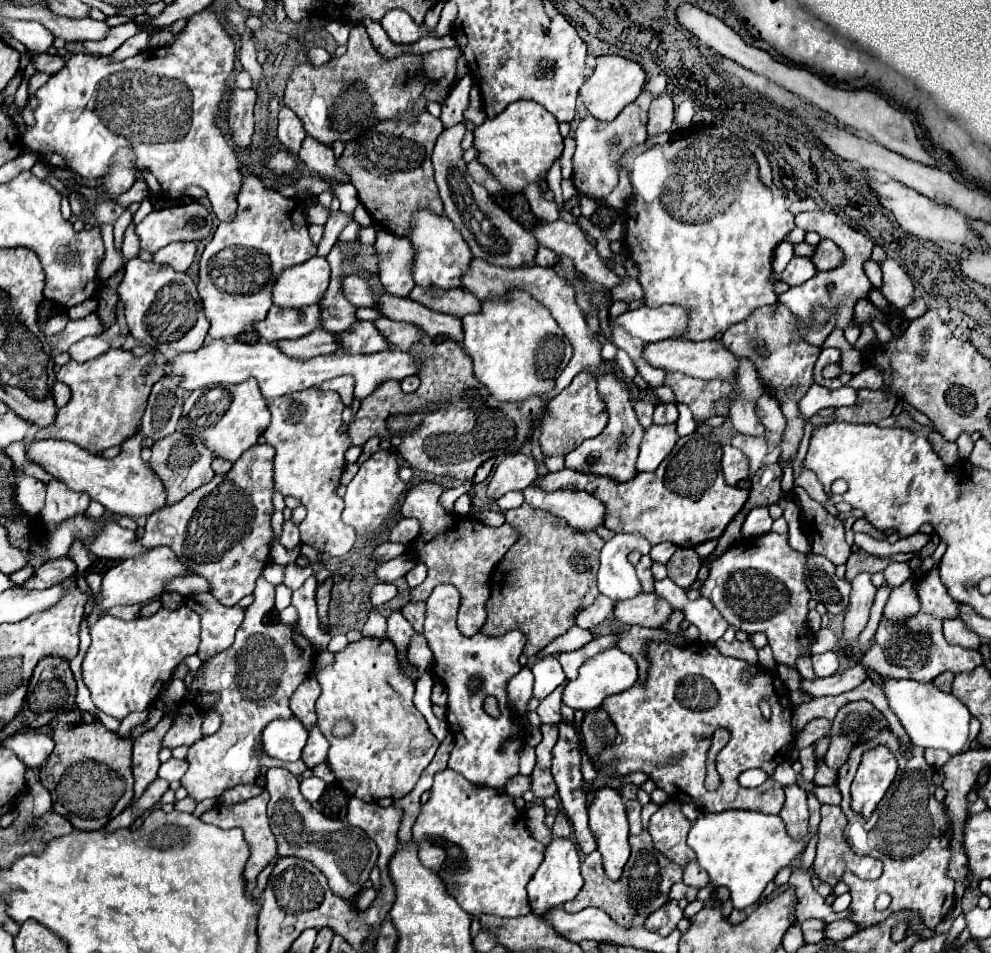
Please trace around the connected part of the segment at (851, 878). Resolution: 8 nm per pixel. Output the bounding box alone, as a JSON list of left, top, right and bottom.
[837,731,955,929]

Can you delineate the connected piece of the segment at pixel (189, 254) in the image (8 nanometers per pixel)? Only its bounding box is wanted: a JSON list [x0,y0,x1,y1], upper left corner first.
[153,243,197,271]

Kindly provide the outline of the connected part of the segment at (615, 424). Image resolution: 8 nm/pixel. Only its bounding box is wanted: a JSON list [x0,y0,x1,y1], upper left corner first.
[565,373,643,481]

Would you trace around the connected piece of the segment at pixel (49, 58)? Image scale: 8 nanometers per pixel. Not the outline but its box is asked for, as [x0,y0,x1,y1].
[31,53,65,75]

